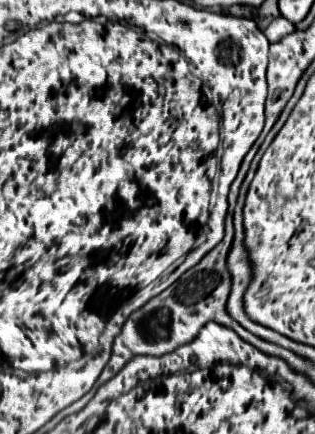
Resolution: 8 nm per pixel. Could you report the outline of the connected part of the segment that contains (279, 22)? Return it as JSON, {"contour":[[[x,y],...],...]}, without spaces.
{"contour":[[[277,17],[275,21],[269,23],[269,27],[265,29],[265,35],[267,35],[267,39],[269,39],[271,43],[275,43],[275,41],[279,41],[281,37],[293,33],[295,29],[297,29],[297,27],[295,27],[291,21],[285,21],[285,17]]]}

